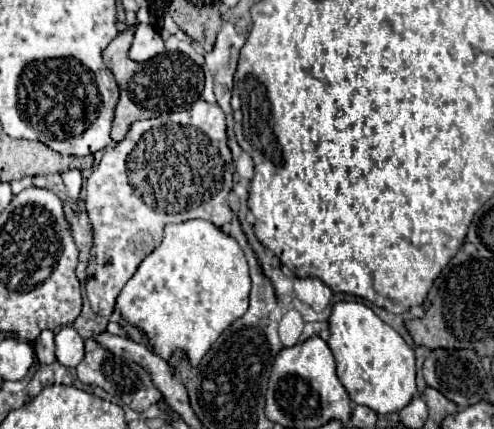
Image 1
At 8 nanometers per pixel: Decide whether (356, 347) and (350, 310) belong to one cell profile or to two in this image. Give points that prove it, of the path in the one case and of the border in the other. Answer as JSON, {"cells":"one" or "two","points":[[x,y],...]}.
{"cells":"one","points":[[354,329]]}

